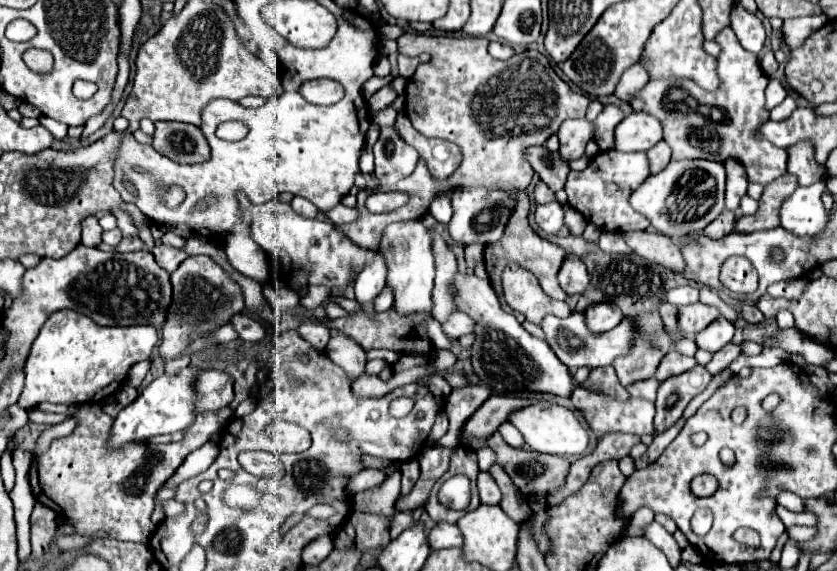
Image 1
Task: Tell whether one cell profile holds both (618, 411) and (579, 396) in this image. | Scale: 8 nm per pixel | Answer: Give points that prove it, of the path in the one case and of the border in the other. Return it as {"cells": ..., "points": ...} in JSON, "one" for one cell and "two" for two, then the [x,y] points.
{"cells":"one","points":[[597,402]]}

